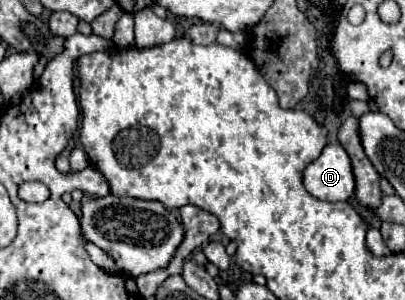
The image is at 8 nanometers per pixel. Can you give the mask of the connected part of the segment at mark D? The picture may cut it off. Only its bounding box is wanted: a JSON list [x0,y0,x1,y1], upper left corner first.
[303,143,355,201]

